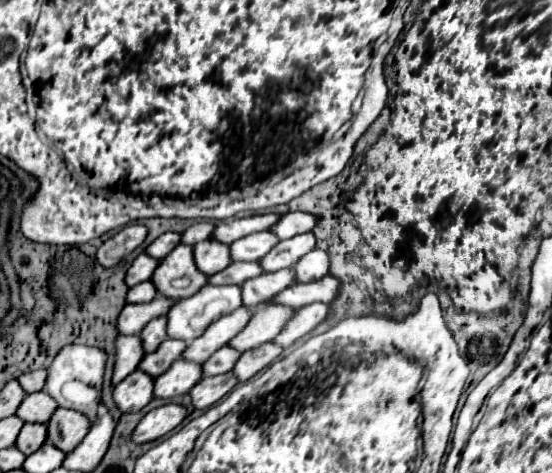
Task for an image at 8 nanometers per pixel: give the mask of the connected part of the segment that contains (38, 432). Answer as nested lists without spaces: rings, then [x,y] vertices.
[[[25,424],[21,434],[19,434],[19,442],[17,448],[23,450],[23,454],[33,454],[37,452],[47,440],[47,426],[43,424]]]

